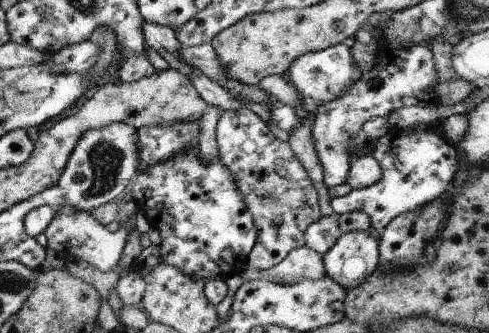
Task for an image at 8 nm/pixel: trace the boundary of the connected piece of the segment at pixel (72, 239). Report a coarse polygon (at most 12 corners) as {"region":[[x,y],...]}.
{"region":[[58,208],[46,248],[113,271],[134,215],[108,232],[90,212]]}

